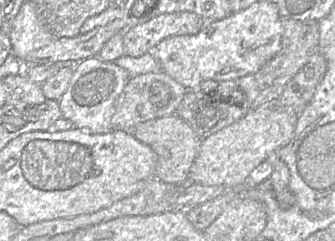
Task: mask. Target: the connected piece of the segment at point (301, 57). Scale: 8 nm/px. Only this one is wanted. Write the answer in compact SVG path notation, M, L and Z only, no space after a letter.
M282 18L283 35L279 52L259 71L239 78L236 82L244 92L250 109L278 100L287 83L297 74L314 51L318 51L319 25L317 20Z

